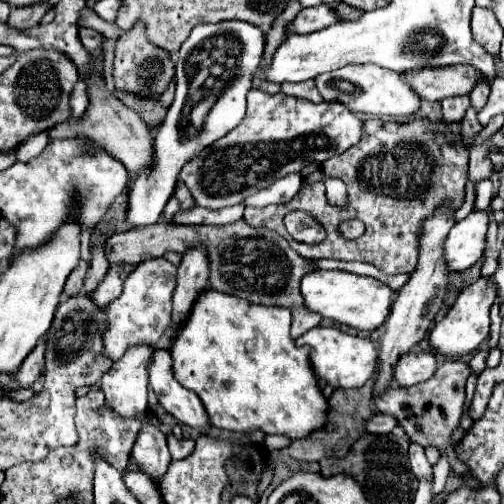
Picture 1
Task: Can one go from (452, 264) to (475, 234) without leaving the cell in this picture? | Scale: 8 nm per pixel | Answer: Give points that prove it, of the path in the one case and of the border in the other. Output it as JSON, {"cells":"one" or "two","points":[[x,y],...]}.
{"cells":"one","points":[[461,259]]}

